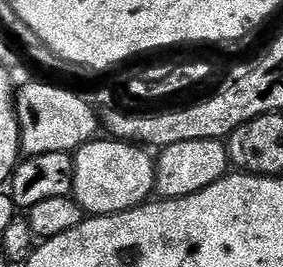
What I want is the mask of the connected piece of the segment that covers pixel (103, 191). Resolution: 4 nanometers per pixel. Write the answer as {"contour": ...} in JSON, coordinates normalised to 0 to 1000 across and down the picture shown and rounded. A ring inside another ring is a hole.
{"contour":[[[336,513],[258,569],[254,742],[318,813],[463,790],[470,775],[498,775],[551,715],[551,596],[527,562],[459,528],[420,528],[399,513],[360,517]]]}

